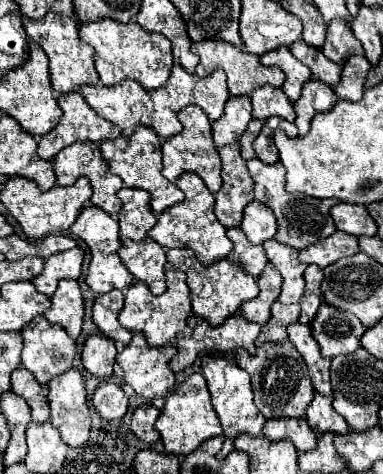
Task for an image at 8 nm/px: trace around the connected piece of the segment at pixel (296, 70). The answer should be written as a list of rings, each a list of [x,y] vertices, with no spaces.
[[[289,47],[275,49],[273,55],[275,55],[273,65],[277,65],[277,67],[285,73],[285,77],[287,77],[281,89],[289,95],[291,101],[297,101],[299,95],[301,95],[301,87],[303,87],[303,83],[311,79],[311,71],[309,71],[309,67],[303,65],[303,63],[299,63],[299,61],[291,55]]]

